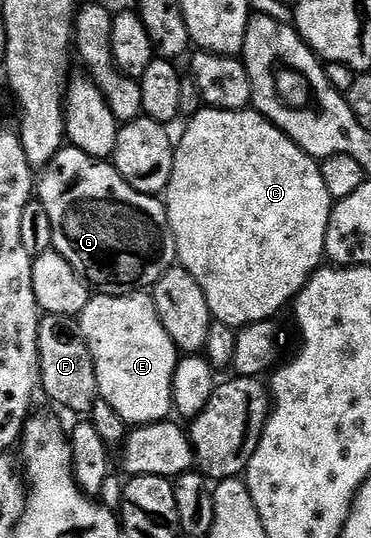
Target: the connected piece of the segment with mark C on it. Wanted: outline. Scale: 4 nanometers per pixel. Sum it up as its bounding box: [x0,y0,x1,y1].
[163,109,335,329]

